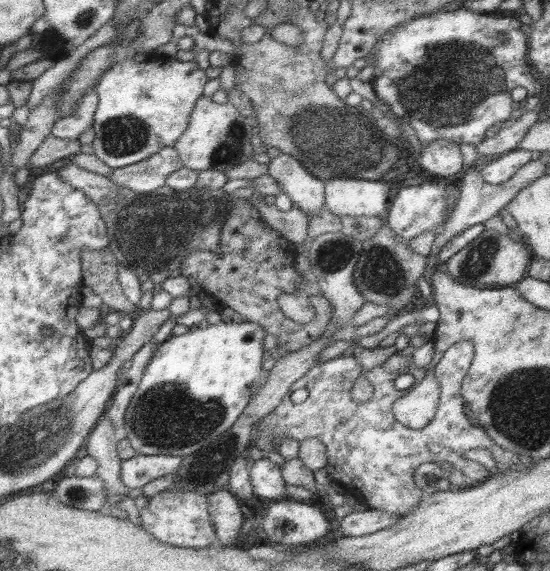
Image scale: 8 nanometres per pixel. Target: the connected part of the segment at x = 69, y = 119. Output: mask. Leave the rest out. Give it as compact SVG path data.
M91 89L78 100L74 114L59 117L54 121L50 134L58 138L77 140L79 135L92 125L97 102L98 95Z

